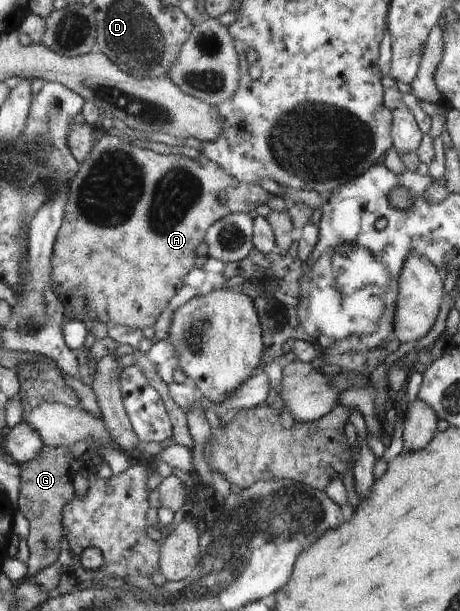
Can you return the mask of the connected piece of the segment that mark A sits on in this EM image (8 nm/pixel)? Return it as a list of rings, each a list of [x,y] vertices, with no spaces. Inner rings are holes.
[[[104,136],[97,141],[97,148],[93,147],[92,154],[85,161],[80,161],[80,170],[77,175],[68,183],[67,201],[65,201],[65,215],[63,215],[63,223],[57,233],[54,249],[51,257],[51,289],[55,296],[63,305],[66,320],[83,321],[89,329],[95,321],[97,323],[105,323],[109,328],[111,326],[122,325],[123,327],[139,328],[144,330],[152,327],[159,315],[163,313],[163,309],[169,305],[169,301],[179,293],[183,287],[183,277],[189,273],[189,269],[195,265],[195,257],[197,255],[197,247],[201,245],[205,233],[212,228],[213,223],[220,222],[221,218],[226,218],[236,212],[249,214],[255,211],[260,205],[267,204],[273,196],[281,197],[283,201],[290,200],[299,205],[307,205],[313,211],[322,208],[325,201],[319,196],[319,192],[307,189],[300,191],[297,188],[288,188],[287,185],[281,187],[278,193],[271,194],[257,183],[241,183],[235,176],[229,175],[220,164],[207,159],[200,152],[199,157],[191,158],[185,155],[171,153],[171,155],[159,155],[150,149],[141,149],[136,145],[132,145],[125,136]]]

